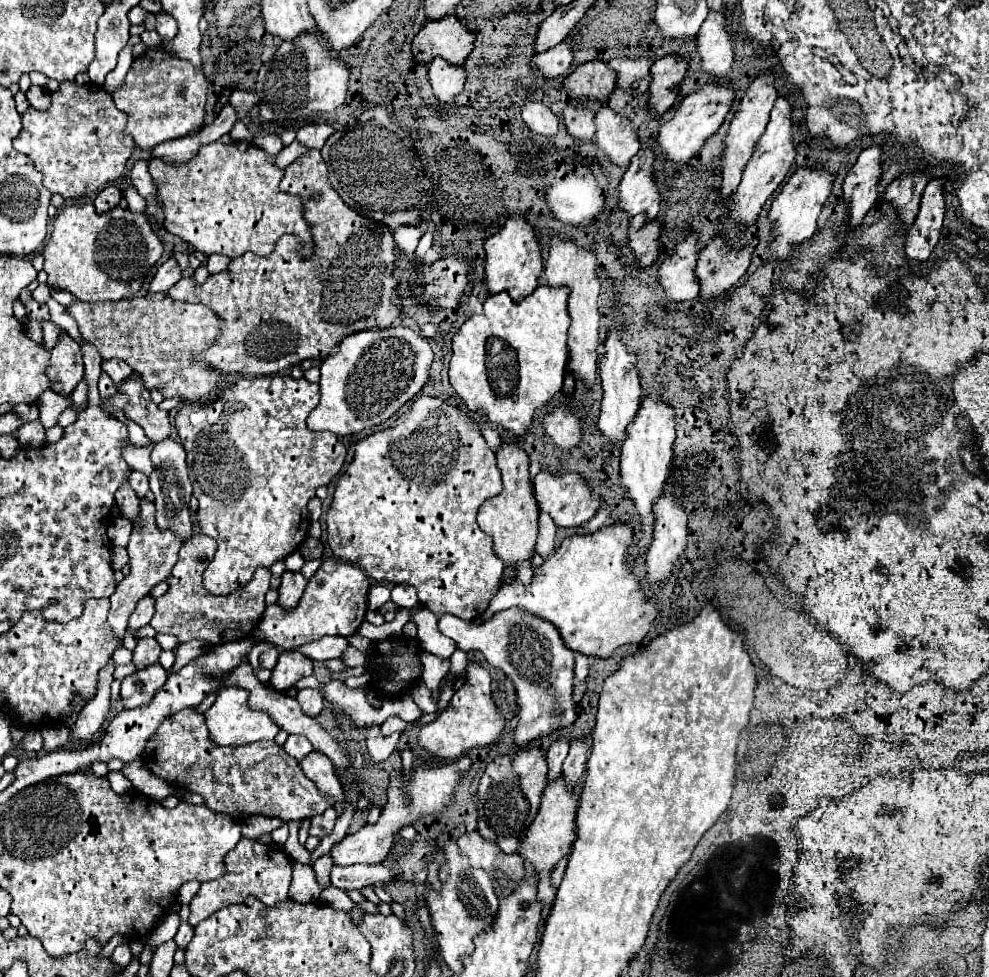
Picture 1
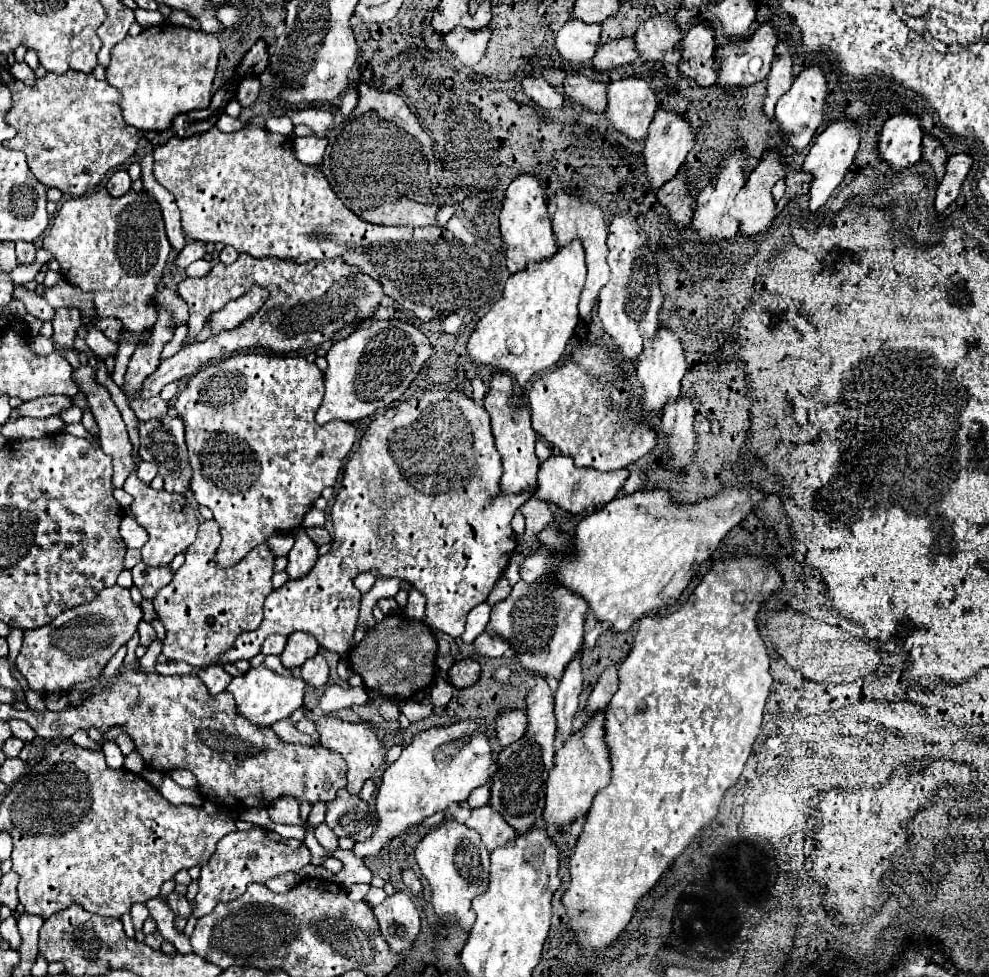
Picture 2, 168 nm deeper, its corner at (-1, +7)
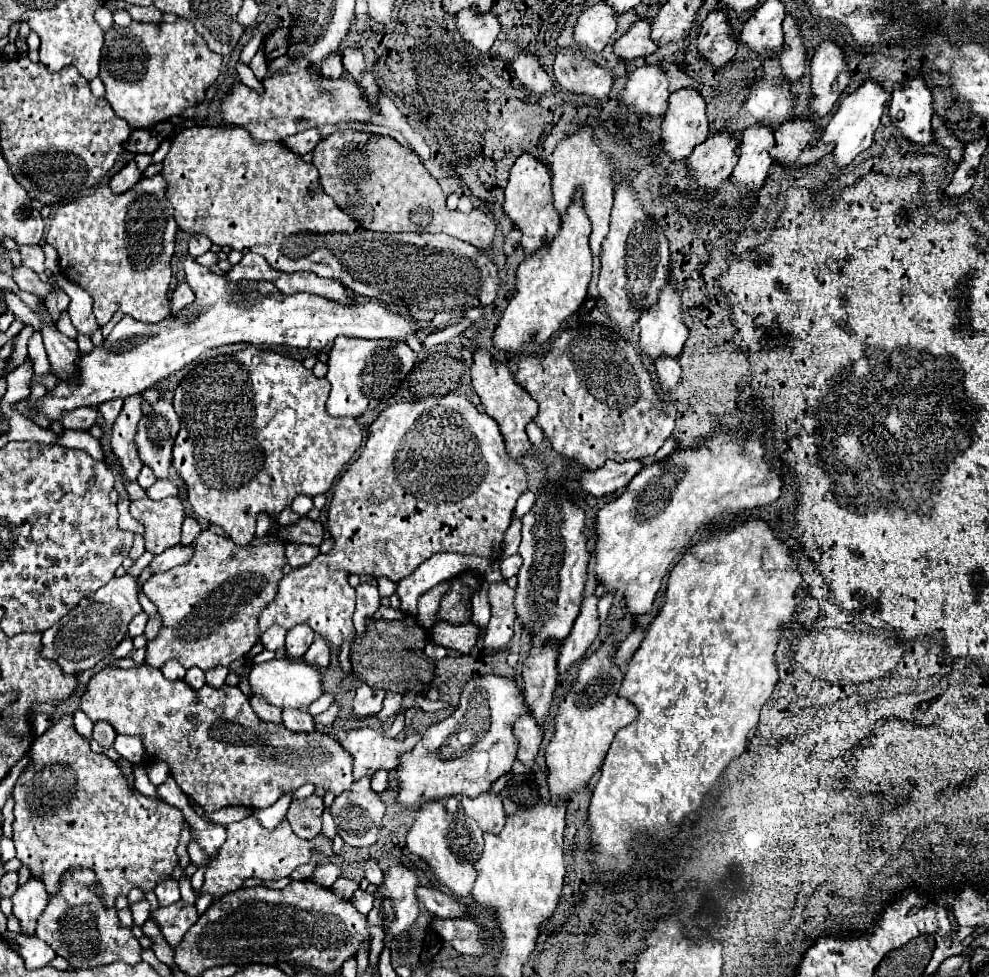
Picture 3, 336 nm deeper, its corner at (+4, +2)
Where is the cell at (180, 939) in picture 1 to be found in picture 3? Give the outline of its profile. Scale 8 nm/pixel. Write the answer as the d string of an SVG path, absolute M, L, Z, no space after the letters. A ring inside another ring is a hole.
M172 876L164 878L164 880L158 884L158 888L156 888L154 892L156 892L156 896L158 896L158 902L160 902L162 906L174 904L174 902L178 902L178 900L180 900L178 882L176 882Z

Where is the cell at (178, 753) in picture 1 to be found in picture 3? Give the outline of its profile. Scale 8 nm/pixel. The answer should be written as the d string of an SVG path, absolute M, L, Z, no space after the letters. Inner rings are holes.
M152 666L102 670L90 680L80 700L80 710L92 722L108 722L116 734L142 738L146 756L152 762L166 762L182 792L196 800L196 804L206 812L216 812L226 806L268 808L280 796L298 790L306 782L312 782L316 788L324 788L338 796L354 782L352 758L344 748L338 746L334 738L320 732L296 734L288 728L276 728L258 720L248 698L240 692L238 686L222 686L220 690L202 686L200 690L194 690L184 680L166 680L162 672Z

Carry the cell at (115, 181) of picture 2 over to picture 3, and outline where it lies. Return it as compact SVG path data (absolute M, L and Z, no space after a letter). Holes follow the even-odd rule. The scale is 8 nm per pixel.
M130 162L130 164L126 164L126 166L110 180L110 188L112 188L116 194L122 194L122 192L130 190L140 178L142 178L140 170L136 168L134 162Z

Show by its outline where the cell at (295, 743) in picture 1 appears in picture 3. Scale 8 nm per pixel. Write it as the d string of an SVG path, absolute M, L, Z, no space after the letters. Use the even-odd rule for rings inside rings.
M284 710L282 712L282 720L284 720L284 726L290 728L292 732L314 732L316 726L314 726L314 720L308 712L302 712L302 710Z

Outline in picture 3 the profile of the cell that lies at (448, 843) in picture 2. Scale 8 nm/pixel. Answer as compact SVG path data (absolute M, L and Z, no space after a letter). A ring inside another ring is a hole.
M442 802L424 804L424 808L416 812L416 820L406 838L406 844L414 856L418 856L422 862L428 864L436 882L444 886L454 898L462 900L470 896L472 884L478 876L474 862L478 862L484 848L482 830L474 820L470 820L464 812L450 814Z

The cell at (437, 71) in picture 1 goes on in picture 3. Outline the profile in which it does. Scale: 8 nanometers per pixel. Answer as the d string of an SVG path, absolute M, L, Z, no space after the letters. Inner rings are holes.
M476 8L464 10L456 14L456 32L466 40L474 50L478 52L488 52L492 42L496 40L500 32L500 22L498 18L490 12L486 16L476 16Z

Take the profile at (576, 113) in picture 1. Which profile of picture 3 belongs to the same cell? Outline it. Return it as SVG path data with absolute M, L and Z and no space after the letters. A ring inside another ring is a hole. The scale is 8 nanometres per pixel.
M576 48L562 50L556 56L554 76L564 90L572 94L586 94L600 100L606 98L612 88L610 74L606 74L600 66L596 66Z

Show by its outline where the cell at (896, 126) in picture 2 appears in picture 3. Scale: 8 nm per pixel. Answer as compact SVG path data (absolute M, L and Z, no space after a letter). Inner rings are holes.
M922 78L904 86L894 86L888 106L890 120L896 120L898 132L912 144L930 144L930 118L932 118L932 94Z

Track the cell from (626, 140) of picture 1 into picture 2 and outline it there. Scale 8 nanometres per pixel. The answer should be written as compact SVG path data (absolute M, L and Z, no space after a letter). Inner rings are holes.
M633 75L611 83L607 95L607 115L611 125L629 139L647 137L647 129L659 107L655 91L641 77Z

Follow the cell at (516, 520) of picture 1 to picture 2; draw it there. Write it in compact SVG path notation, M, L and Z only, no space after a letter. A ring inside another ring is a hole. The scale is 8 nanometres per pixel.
M493 373L489 381L489 391L485 395L483 407L491 415L491 429L495 437L497 451L503 459L503 477L501 477L501 491L503 493L519 493L523 489L537 485L537 471L539 459L535 455L535 431L531 427L531 411L525 405L513 401L513 379L507 373Z

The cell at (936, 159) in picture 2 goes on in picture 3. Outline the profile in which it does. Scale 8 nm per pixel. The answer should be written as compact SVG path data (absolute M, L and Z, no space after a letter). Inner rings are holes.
M932 118L932 132L934 132L934 144L942 146L946 152L948 152L948 158L958 164L960 162L960 156L962 156L962 148L964 144L960 144L944 126L944 122L940 118Z

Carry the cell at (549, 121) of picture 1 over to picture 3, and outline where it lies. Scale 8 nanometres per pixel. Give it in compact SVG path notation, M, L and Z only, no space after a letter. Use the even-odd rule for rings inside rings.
M520 52L514 62L512 62L512 70L516 74L516 78L530 90L536 94L544 94L550 92L554 88L552 80L548 78L548 74L542 70L542 66L538 64L536 56L528 54L528 52Z

